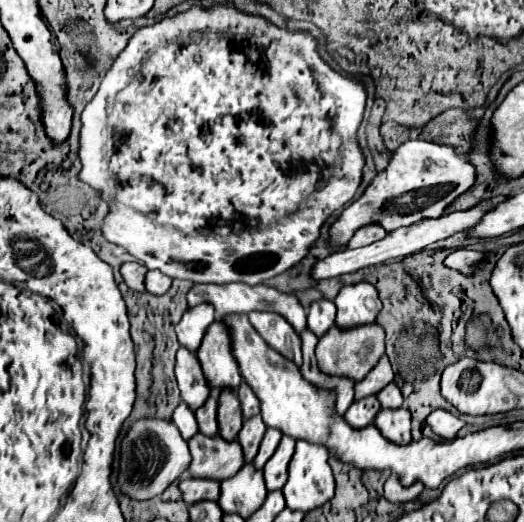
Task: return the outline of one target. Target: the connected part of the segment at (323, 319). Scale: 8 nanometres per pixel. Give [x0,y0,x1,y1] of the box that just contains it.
[308,300,336,336]

